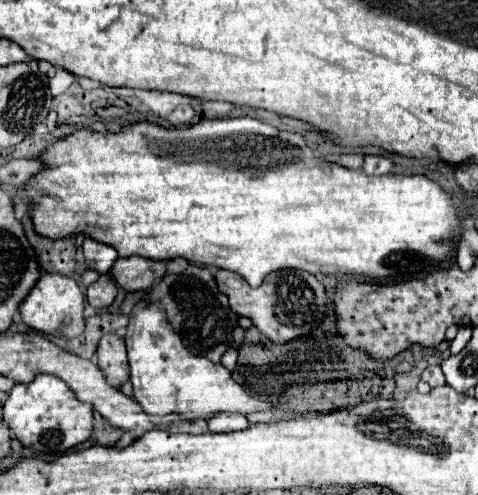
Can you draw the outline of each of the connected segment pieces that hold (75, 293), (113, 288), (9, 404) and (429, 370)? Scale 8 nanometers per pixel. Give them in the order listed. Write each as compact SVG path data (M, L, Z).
M43 274L37 280L35 288L29 292L27 300L23 300L23 304L19 306L21 318L27 326L57 338L77 338L83 334L85 328L83 310L85 310L85 296L79 284L63 274Z
M101 274L101 278L93 282L86 293L87 302L93 308L105 308L105 306L110 306L116 298L118 286L113 282L113 278L109 278L109 274Z
M35 374L33 382L13 386L3 404L3 420L23 446L45 454L61 454L89 440L93 430L93 406L83 404L57 376Z
M427 366L421 374L421 380L427 382L431 388L437 388L437 386L443 386L445 384L445 376L441 372L441 366Z

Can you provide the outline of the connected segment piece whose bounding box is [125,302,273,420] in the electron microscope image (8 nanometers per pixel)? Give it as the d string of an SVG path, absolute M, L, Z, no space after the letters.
M139 302L133 312L125 332L125 344L131 366L133 396L147 414L165 416L171 412L183 418L209 418L217 412L239 412L251 414L259 410L271 410L269 400L259 400L249 396L241 384L231 378L231 372L221 364L215 364L203 356L189 354L183 348L179 334L167 324L161 308L151 308L151 304Z

